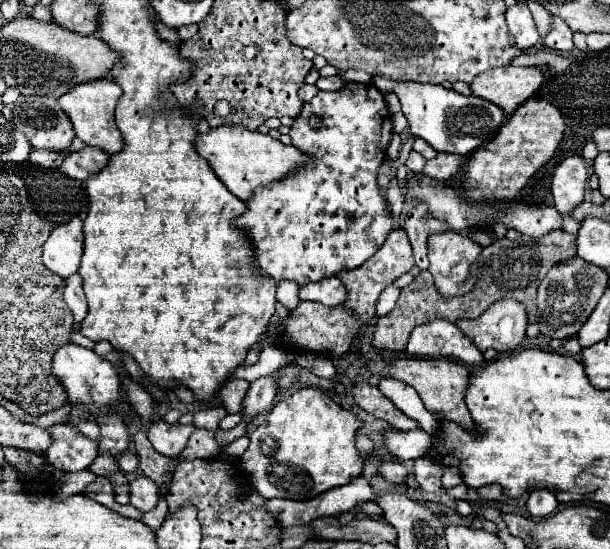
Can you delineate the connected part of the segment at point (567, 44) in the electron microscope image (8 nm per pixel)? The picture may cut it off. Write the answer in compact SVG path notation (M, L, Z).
M554 17L552 23L552 31L548 33L548 37L544 39L544 45L548 45L550 49L558 49L558 51L572 51L574 49L574 33L568 29L566 23L562 23L558 17Z

